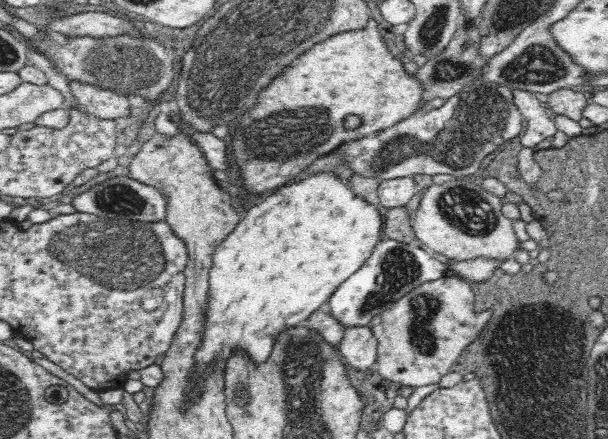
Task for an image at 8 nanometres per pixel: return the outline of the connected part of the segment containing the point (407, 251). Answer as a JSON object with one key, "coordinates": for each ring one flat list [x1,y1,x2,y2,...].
{"coordinates":[[383,237,373,248,370,258,330,295,327,308,346,326,366,326,374,316,387,311,399,298,421,284,447,274,444,263,424,247,411,246]]}

